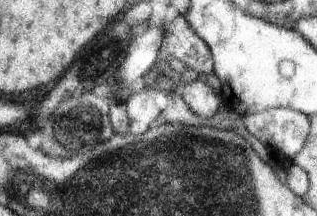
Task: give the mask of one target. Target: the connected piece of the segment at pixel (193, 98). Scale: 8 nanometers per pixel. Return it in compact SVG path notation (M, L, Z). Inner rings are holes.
M202 78L181 84L178 92L193 115L201 119L209 119L215 111L220 111L218 97Z

